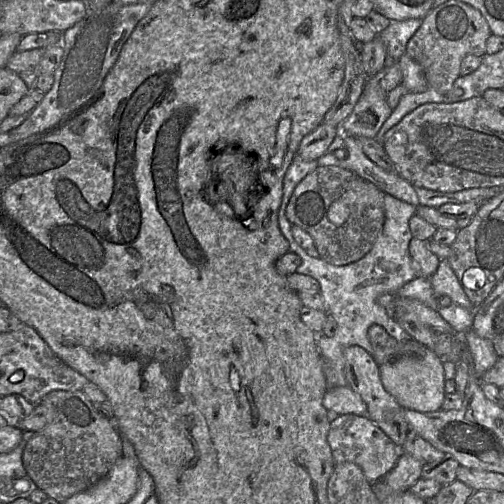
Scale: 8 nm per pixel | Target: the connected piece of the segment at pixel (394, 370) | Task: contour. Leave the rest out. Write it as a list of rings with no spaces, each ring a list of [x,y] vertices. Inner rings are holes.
[[[427,349],[424,355],[404,355],[379,366],[380,377],[385,390],[405,410],[423,413],[442,409],[446,395],[444,363],[433,351]]]

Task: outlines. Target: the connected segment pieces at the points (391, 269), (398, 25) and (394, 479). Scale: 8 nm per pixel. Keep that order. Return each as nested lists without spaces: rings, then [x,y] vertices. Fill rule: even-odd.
[[[390,194],[384,196],[385,222],[381,234],[372,249],[359,261],[335,266],[318,257],[316,247],[304,250],[299,246],[292,234],[292,224],[287,219],[286,209],[279,208],[279,228],[290,244],[289,251],[302,259],[296,273],[309,275],[320,283],[320,293],[324,298],[325,312],[337,323],[337,333],[333,337],[318,336],[318,347],[334,370],[336,386],[348,385],[344,372],[344,351],[346,348],[358,345],[373,355],[374,348],[368,337],[368,330],[373,325],[383,327],[397,341],[407,341],[412,337],[388,314],[387,309],[379,303],[384,294],[398,296],[399,290],[418,276],[409,252],[409,244],[414,237],[409,227],[409,221],[416,214],[417,206],[401,201]]]
[[[407,19],[391,21],[377,37],[385,44],[386,66],[397,60],[406,53],[407,43],[422,24],[422,19]]]
[[[402,451],[394,468],[381,480],[391,491],[401,492],[411,486],[421,477],[423,463]]]

